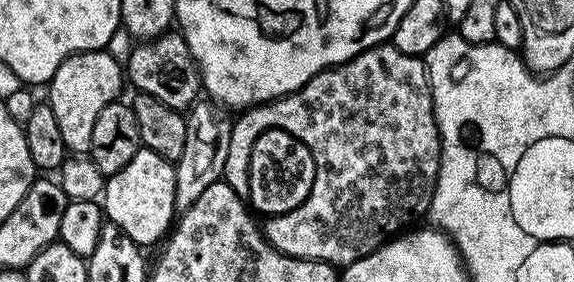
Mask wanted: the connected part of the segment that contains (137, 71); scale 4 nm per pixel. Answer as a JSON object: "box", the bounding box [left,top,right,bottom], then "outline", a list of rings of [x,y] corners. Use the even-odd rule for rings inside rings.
{"box":[127,30,203,109],"outline":[[[169,30],[148,42],[138,44],[141,45],[129,56],[129,64],[127,60],[128,83],[130,80],[137,87],[138,93],[155,98],[169,108],[188,109],[198,99],[203,85],[184,36]]]}

